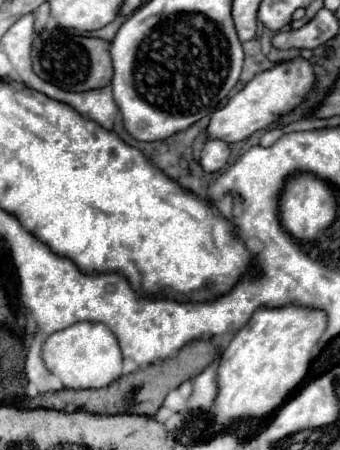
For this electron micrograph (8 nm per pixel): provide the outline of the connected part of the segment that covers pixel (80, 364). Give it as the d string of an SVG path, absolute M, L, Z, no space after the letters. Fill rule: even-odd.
M76 322L52 336L42 344L42 360L66 388L104 388L118 380L122 374L122 352L114 334L98 322Z

